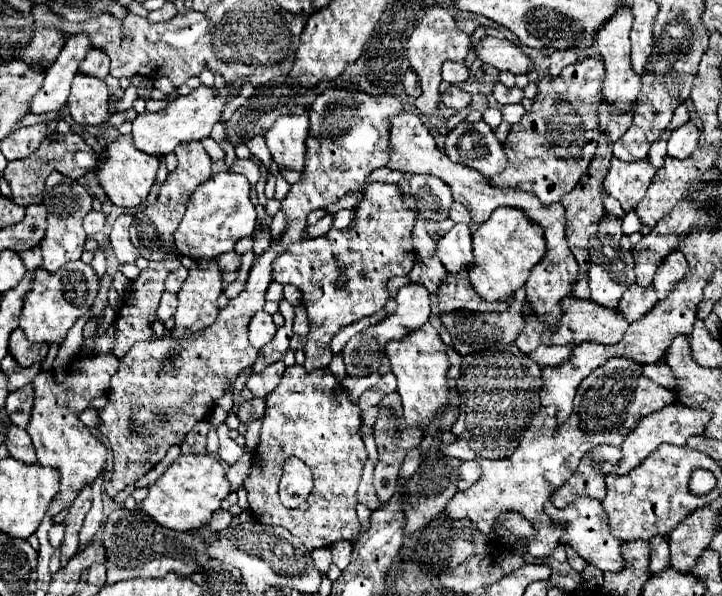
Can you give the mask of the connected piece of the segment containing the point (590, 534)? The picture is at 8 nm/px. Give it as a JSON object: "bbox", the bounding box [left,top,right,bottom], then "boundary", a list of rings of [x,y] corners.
{"bbox":[545,498,623,572],"boundary":[[[577,498],[573,504],[569,504],[567,508],[559,510],[553,506],[553,502],[549,500],[545,506],[547,516],[555,522],[555,524],[563,524],[565,526],[565,534],[561,540],[561,544],[571,546],[587,564],[597,566],[603,572],[617,572],[623,570],[623,556],[621,556],[621,540],[617,540],[607,524],[607,514],[601,506],[599,500],[591,500],[591,498]]]}

